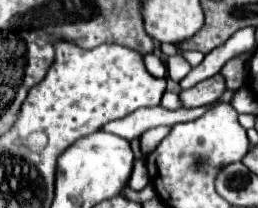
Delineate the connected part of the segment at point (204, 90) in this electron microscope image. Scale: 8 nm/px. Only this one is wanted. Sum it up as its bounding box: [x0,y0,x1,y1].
[180,73,226,107]

